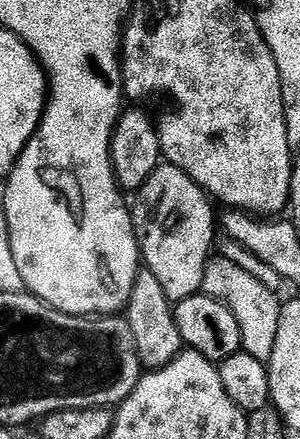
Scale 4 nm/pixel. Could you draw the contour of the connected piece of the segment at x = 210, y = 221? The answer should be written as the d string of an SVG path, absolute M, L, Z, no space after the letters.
M164 162L150 174L134 198L136 204L134 200L130 211L143 267L158 278L173 302L199 293L218 236L218 216L212 213L214 204L208 193L182 170Z

